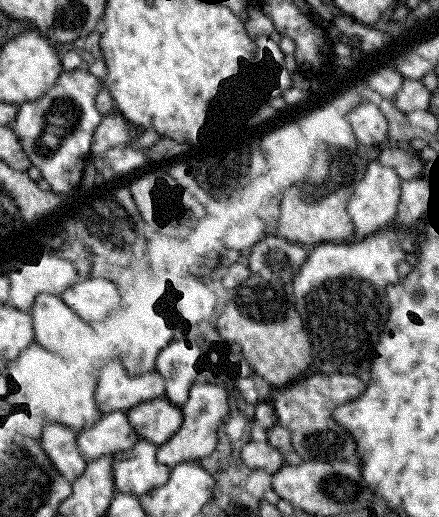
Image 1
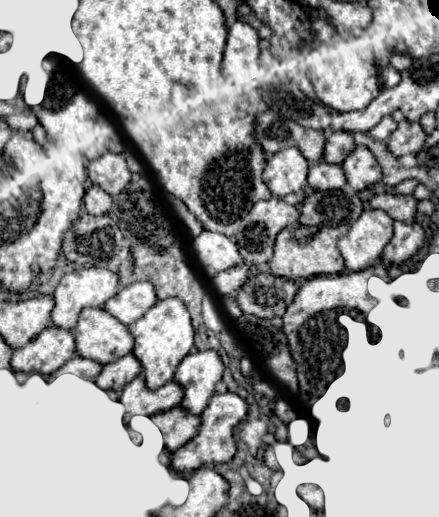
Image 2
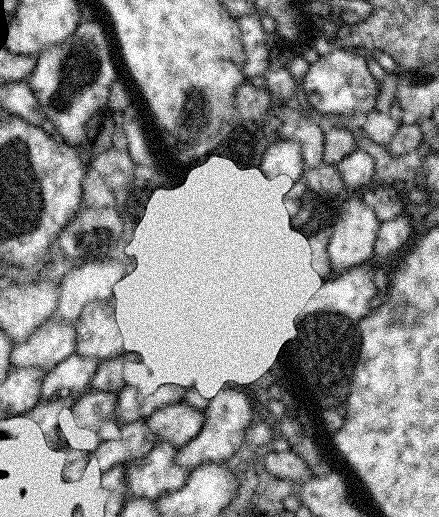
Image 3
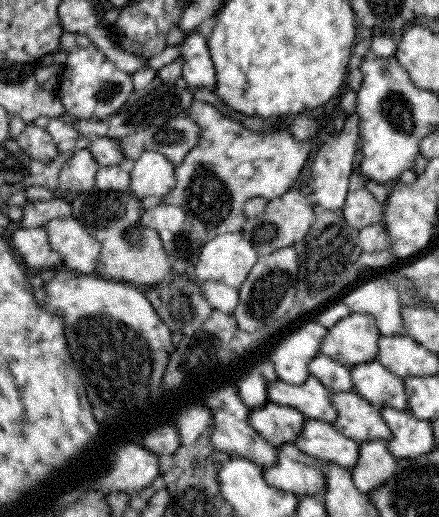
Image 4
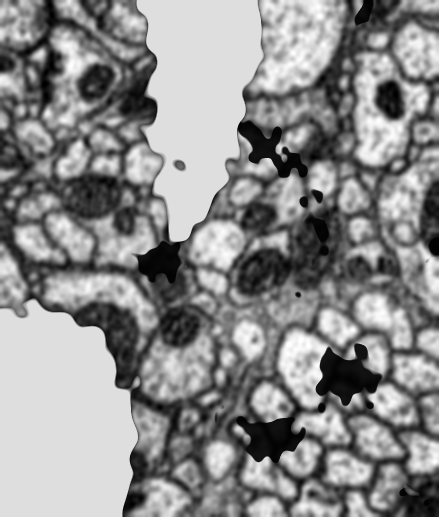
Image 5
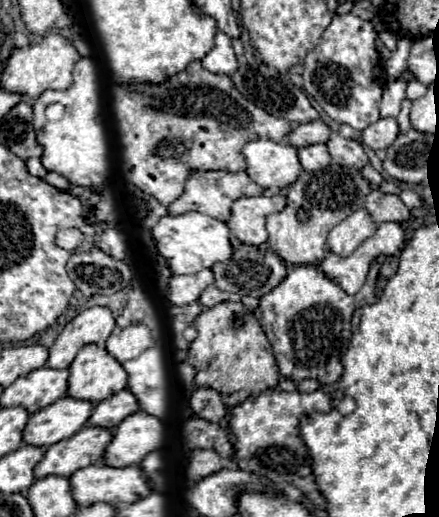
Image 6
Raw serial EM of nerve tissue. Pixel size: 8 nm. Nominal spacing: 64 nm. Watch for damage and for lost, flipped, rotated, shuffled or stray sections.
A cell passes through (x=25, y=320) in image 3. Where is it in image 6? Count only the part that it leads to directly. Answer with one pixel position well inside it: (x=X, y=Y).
(x=8, y=365)

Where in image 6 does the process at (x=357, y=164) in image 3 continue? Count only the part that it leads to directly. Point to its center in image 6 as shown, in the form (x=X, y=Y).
(x=346, y=151)

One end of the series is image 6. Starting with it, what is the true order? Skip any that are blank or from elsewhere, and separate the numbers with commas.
6, 5, 4, 2, 1, 3

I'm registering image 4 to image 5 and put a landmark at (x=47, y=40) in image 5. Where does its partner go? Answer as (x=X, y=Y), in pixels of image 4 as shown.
(x=54, y=50)

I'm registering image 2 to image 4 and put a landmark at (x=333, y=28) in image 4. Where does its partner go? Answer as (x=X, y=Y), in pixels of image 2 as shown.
(x=91, y=32)

